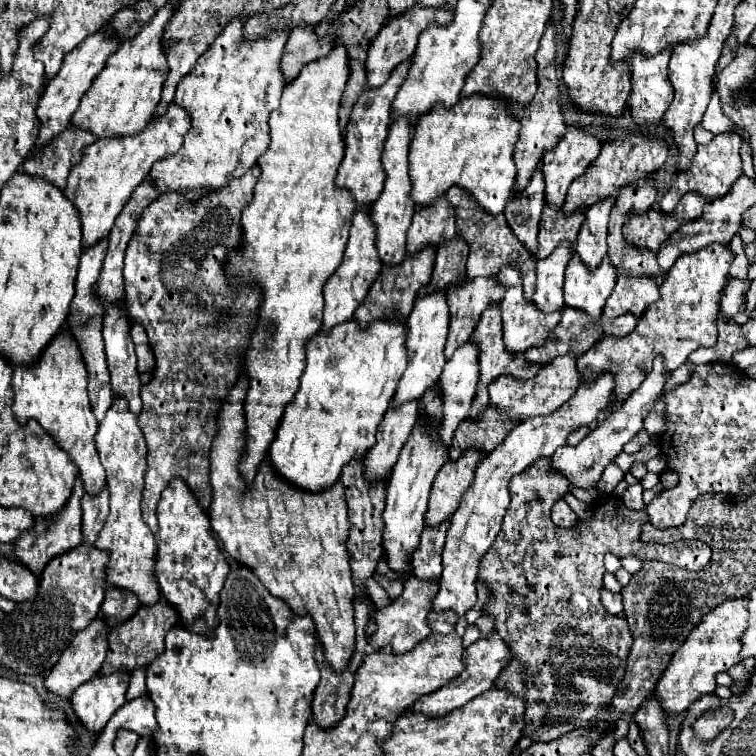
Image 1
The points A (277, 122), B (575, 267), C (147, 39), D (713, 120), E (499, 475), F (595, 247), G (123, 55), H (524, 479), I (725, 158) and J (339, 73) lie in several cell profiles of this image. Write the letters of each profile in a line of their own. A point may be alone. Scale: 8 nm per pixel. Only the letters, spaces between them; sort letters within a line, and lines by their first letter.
A J
B
C G
D
E
F
H
I

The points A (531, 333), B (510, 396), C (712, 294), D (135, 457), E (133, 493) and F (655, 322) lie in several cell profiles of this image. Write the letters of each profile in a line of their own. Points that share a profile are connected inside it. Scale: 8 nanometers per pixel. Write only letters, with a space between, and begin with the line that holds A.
A
B
C F
D E

